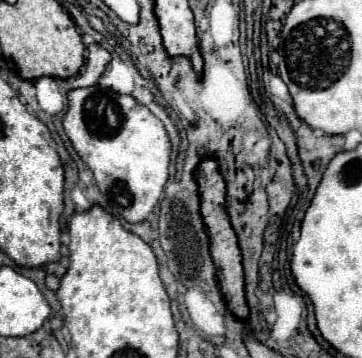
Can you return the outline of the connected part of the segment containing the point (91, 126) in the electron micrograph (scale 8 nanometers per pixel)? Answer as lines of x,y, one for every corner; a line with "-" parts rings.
99,86
77,88
69,92
69,110
63,118
63,128
73,142
73,148
81,160
89,166
95,176
97,188
111,206
113,216
121,216
131,224
145,222
147,216
157,206
163,188
169,180
169,162
171,162
171,140
163,122
149,110
143,108
133,96
121,96
113,90
103,90

